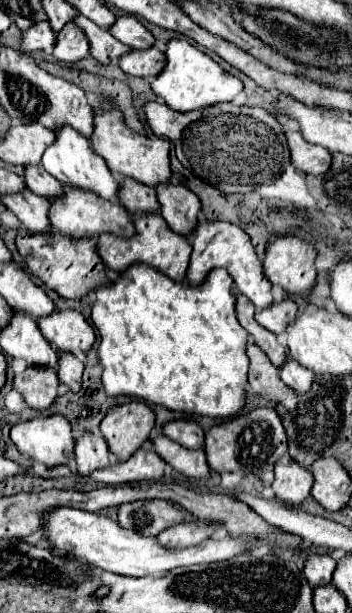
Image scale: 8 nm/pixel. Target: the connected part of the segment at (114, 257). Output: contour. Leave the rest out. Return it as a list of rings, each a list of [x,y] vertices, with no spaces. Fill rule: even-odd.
[[[157,214],[155,218],[133,218],[137,234],[133,238],[119,238],[113,234],[103,234],[99,236],[99,256],[103,258],[105,266],[109,266],[113,272],[123,274],[129,266],[133,264],[145,264],[151,268],[157,268],[165,276],[169,276],[175,282],[183,282],[187,268],[189,268],[189,258],[191,258],[191,244],[185,236],[175,234],[167,222]]]

